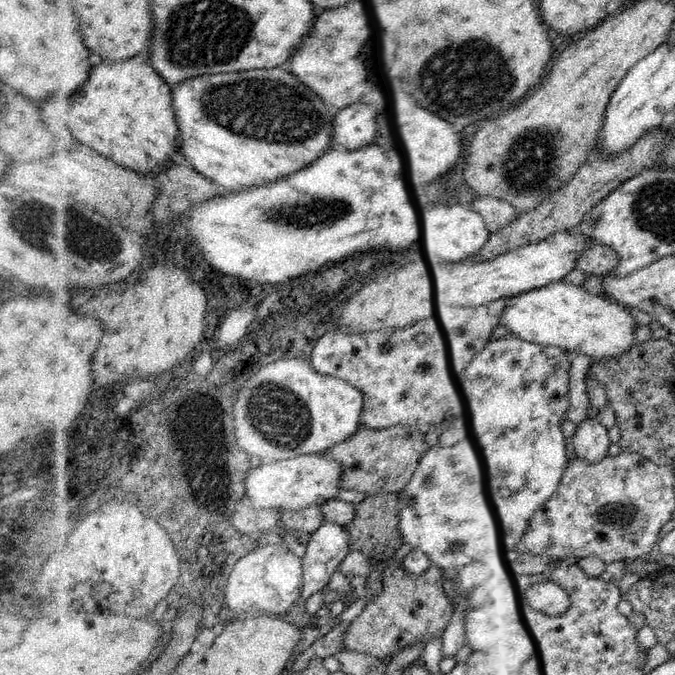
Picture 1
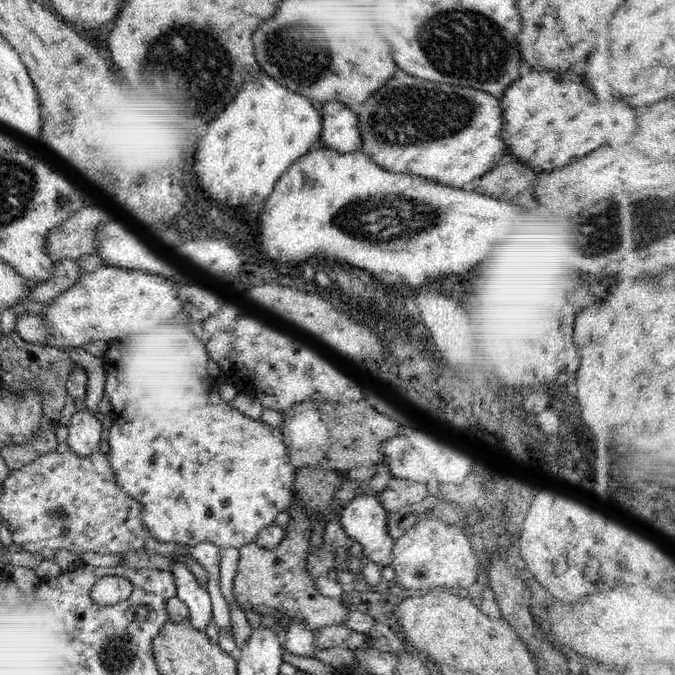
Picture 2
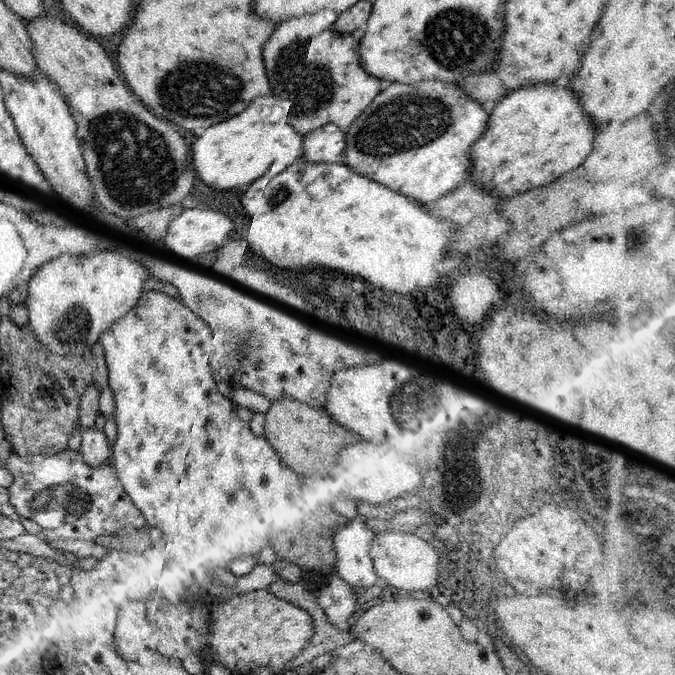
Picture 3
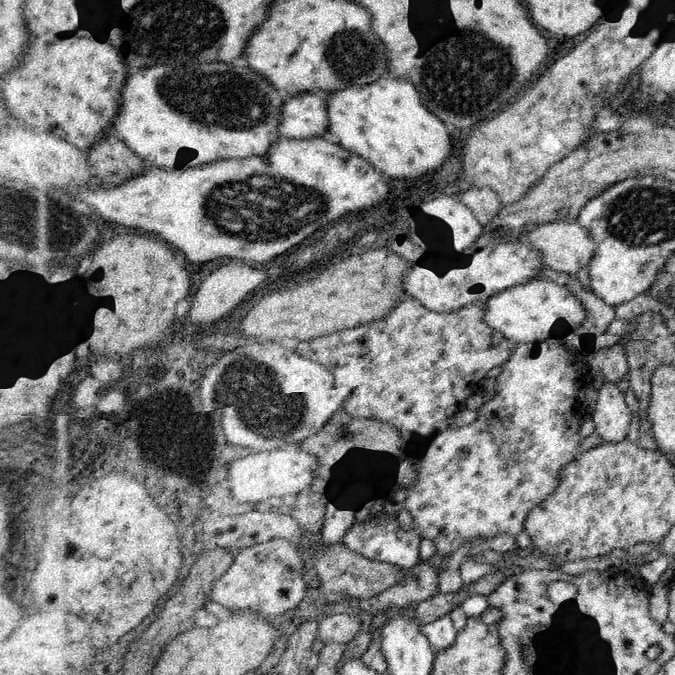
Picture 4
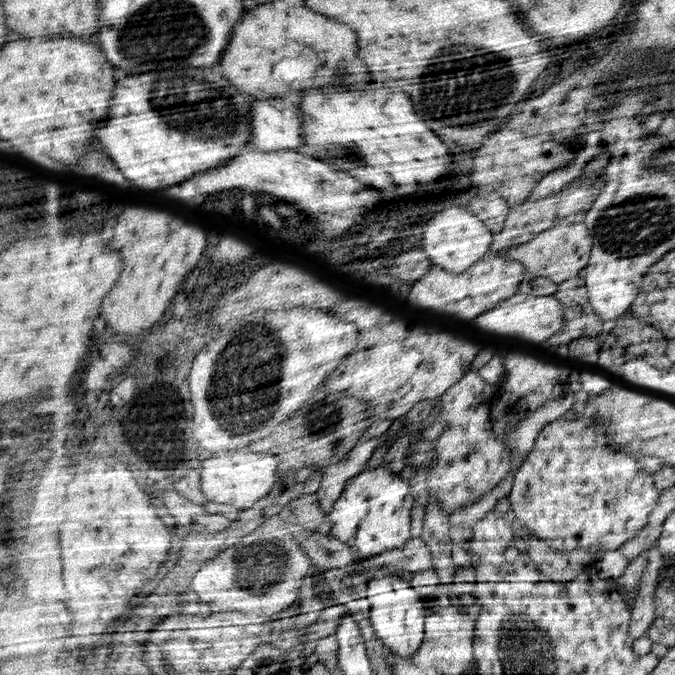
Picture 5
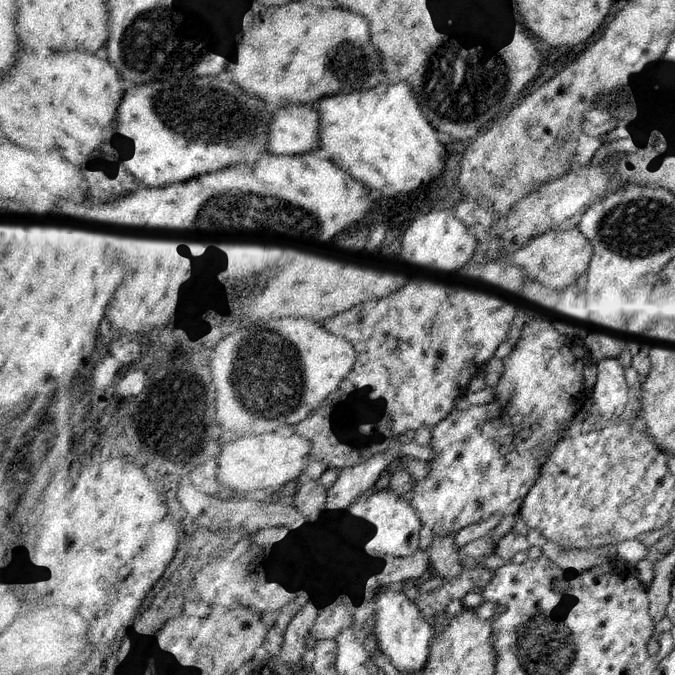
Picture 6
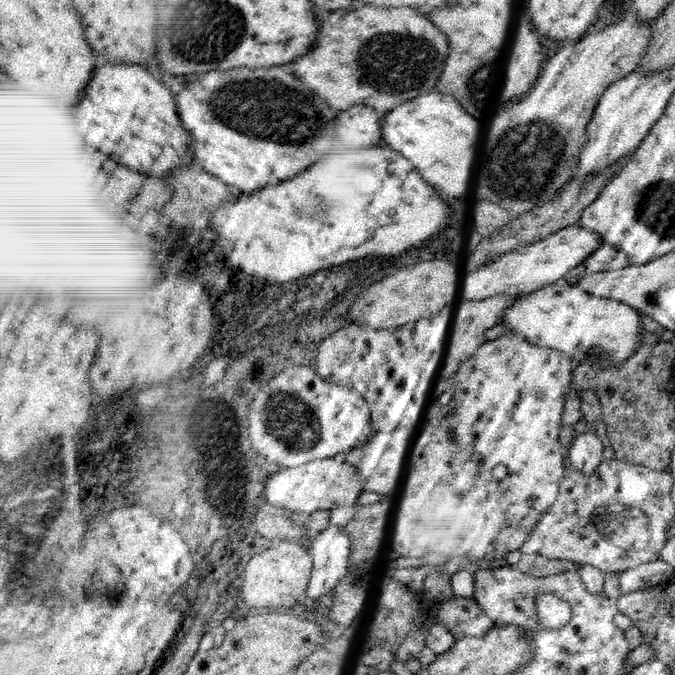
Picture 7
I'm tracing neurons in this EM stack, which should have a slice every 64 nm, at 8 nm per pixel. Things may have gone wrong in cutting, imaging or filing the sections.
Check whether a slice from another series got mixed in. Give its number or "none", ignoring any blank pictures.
none

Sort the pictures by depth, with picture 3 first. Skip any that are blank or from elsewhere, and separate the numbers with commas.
3, 7, 1, 2, 4, 6, 5

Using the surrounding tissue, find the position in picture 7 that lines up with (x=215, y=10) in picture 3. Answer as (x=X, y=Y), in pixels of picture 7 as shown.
(x=499, y=9)

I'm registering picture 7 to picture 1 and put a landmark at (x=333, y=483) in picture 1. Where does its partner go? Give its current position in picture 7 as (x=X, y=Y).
(x=341, y=484)

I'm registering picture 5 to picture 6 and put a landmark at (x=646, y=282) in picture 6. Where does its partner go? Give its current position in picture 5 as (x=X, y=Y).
(x=641, y=279)

